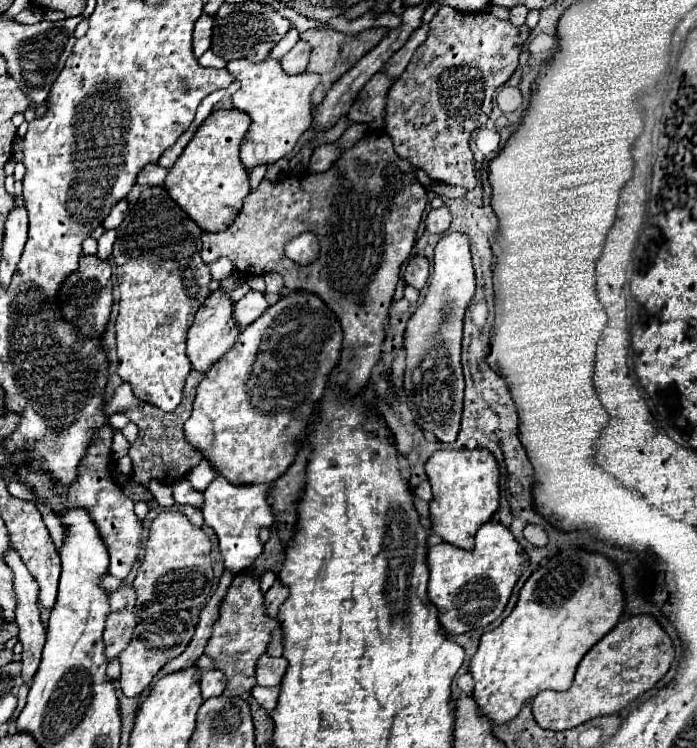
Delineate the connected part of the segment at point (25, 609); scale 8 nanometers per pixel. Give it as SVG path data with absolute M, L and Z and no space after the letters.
M9 546L5 550L5 564L13 570L13 590L15 590L15 598L17 598L17 608L15 608L15 622L19 624L19 642L23 644L23 652L21 652L21 676L25 682L29 682L35 674L35 670L39 668L41 662L41 650L45 644L45 628L41 626L41 618L39 618L39 608L37 608L37 582L35 578L31 578L27 566L23 566L23 560L19 560L19 554L15 552L13 546Z

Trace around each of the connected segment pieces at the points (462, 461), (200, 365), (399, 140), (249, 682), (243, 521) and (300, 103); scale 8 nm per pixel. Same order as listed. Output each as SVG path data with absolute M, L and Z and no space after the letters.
M461 448L461 450L437 450L425 464L433 488L431 522L433 532L445 542L471 550L477 528L491 520L499 508L499 464L487 448Z
M219 290L213 292L205 300L205 304L199 308L199 312L197 312L197 316L195 316L195 320L187 332L187 356L189 356L195 370L207 372L237 342L239 328L237 328L235 320L231 318L231 312L233 312L233 306L231 306L229 296L221 294Z
M439 6L429 22L427 40L415 50L407 70L393 82L385 104L385 132L391 136L395 152L421 168L431 180L473 190L477 184L475 158L469 148L473 130L489 120L493 92L505 84L519 64L521 46L529 38L529 28L513 26L509 20L497 20L489 12L457 12L451 6Z
M237 574L223 598L223 606L219 606L219 622L215 622L213 634L205 646L205 654L227 678L225 696L241 696L255 686L255 664L265 654L271 632L277 628L281 628L281 624L265 614L265 594L259 588L259 578L253 574Z
M221 474L203 490L201 512L205 524L215 530L225 570L245 570L253 566L253 560L263 552L259 532L261 528L271 528L273 524L269 494L271 488L267 484L231 484Z
M243 58L241 60L231 60L231 62L227 62L227 70L229 70L229 74L233 74L241 82L241 88L231 96L233 108L243 110L251 116L251 128L249 128L245 140L243 140L243 146L241 146L243 166L247 170L251 170L257 164L271 164L271 162L281 160L283 156L287 156L293 150L299 136L311 126L311 108L313 108L311 94L319 84L319 74L303 72L303 74L291 76L281 68L281 62L273 60L273 58L267 58L265 62L259 62L259 64L251 64Z

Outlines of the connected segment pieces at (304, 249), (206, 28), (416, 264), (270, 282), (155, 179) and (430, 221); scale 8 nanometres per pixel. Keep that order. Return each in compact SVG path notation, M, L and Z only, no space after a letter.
M305 232L285 246L285 256L297 264L311 264L317 258L317 254L319 254L319 242L313 232Z
M201 14L193 30L193 54L197 58L203 56L203 52L207 52L211 46L211 28L213 28L213 18L207 14Z
M413 256L409 258L407 266L405 266L405 282L417 290L421 290L427 282L427 276L429 276L429 262L423 258L423 256Z
M265 274L263 278L265 278L265 284L267 284L265 294L275 294L275 296L279 296L279 294L283 292L285 286L283 286L281 274Z
M155 164L155 166L145 166L139 176L137 176L137 184L143 184L143 186L157 186L157 184L163 184L165 182L165 176L167 176L167 168Z
M441 206L439 210L431 210L425 218L425 228L431 232L431 234L443 234L447 232L451 224L451 212L447 206Z

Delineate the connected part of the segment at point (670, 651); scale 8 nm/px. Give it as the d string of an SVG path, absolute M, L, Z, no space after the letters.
M649 614L627 616L585 654L585 658L577 666L575 682L567 692L545 690L545 692L539 692L533 698L533 716L535 716L535 720L537 720L537 724L541 728L561 732L561 730L569 730L569 728L579 726L579 724L583 724L583 722L587 722L591 718L597 718L597 716L615 714L621 708L625 708L629 702L639 698L643 692L651 690L667 674L673 658L675 658L673 642L671 642L667 632L661 628L661 624L653 616L649 616Z

